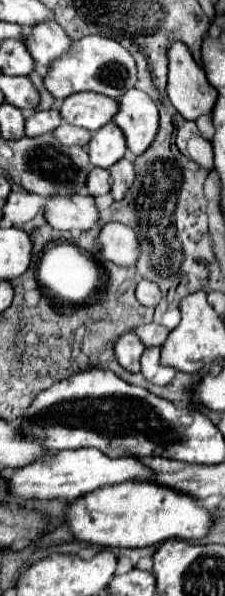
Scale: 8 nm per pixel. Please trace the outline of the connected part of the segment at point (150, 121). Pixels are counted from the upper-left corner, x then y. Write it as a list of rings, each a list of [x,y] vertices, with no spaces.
[[[130,89],[118,99],[118,113],[112,121],[122,129],[128,149],[134,155],[142,155],[154,141],[158,129],[158,107],[144,91]]]

